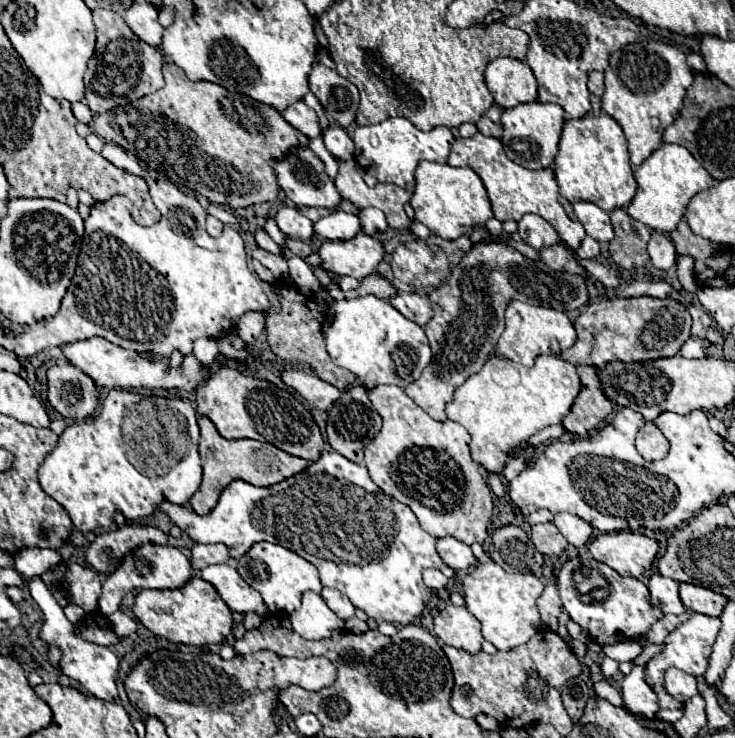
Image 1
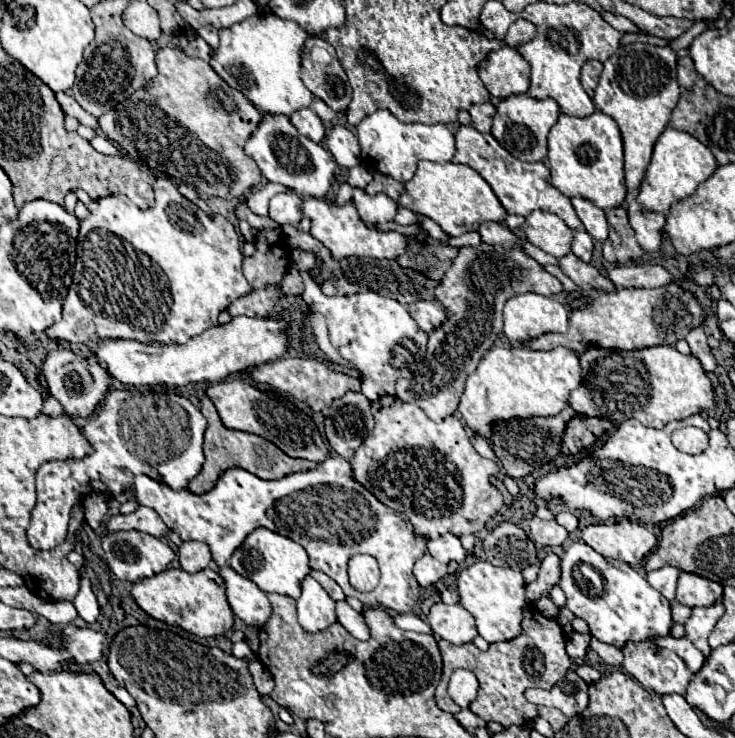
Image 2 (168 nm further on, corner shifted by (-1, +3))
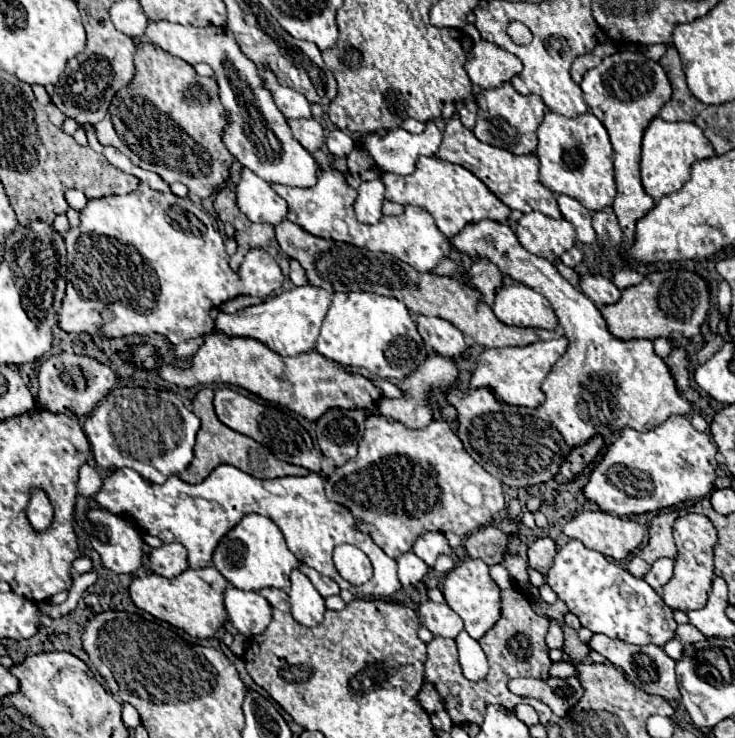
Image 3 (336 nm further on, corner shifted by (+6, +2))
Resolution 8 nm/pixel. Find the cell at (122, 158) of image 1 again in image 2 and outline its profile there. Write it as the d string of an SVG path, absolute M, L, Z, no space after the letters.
M98 134L90 144L92 144L100 154L110 154L110 156L120 154L120 150L114 146L114 142L112 142L112 140L108 140L108 138L106 138L106 136L102 136L102 134Z

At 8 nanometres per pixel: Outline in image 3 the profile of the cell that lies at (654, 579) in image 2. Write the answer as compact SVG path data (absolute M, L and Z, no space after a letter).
M663 557L663 559L655 561L653 567L651 567L651 571L645 575L645 581L647 581L657 593L661 593L663 585L673 577L673 563L675 563L673 559Z

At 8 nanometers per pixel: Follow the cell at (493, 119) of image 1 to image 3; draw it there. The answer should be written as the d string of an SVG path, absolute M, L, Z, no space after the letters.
M469 97L469 99L461 101L457 105L457 115L459 115L459 119L463 121L463 125L467 129L473 129L475 127L475 121L477 121L477 103L475 103L475 99Z

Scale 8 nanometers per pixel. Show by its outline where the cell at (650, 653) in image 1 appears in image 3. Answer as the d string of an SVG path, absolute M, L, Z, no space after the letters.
M687 623L687 625L679 625L677 627L677 637L681 639L681 643L695 643L695 641L703 641L703 633L699 633L699 629L695 629L695 625Z

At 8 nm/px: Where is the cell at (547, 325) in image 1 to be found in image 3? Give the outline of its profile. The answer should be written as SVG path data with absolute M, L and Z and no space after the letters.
M505 283L499 287L495 293L493 313L505 325L539 327L547 331L557 327L557 317L549 301L523 283Z

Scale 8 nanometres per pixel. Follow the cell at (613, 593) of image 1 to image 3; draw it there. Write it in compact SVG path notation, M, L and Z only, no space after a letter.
M571 539L557 551L555 563L547 573L547 585L569 607L569 611L579 617L581 625L593 633L605 633L607 637L633 645L659 647L675 637L677 623L661 595L643 579L637 579L617 563L607 561L601 553L587 549L581 541Z

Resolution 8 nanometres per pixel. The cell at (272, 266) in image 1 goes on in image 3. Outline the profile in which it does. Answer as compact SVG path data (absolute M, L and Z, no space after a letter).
M365 291L333 295L315 349L341 365L363 367L383 379L403 379L427 359L425 343L407 307L395 297Z

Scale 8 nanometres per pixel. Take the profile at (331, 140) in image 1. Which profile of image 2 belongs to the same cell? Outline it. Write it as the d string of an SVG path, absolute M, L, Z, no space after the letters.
M336 124L328 138L326 138L326 146L328 150L332 152L334 160L344 166L344 168L352 168L356 166L360 160L358 160L358 154L360 154L360 148L358 148L358 142L354 138L354 134L346 128L346 126L340 126Z

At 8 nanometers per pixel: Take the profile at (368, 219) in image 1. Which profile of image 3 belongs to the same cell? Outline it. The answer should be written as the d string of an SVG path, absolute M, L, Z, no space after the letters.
M381 179L363 181L359 185L359 197L355 201L355 215L361 223L377 223L381 219L381 203L383 203L383 183Z

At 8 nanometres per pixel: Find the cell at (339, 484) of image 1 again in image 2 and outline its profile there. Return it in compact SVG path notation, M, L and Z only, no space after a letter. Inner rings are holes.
M334 452L314 470L288 474L280 480L262 480L242 468L230 468L210 492L200 496L190 490L176 492L150 476L136 476L134 494L138 504L156 510L164 524L178 532L182 540L206 542L218 566L226 566L230 556L242 546L242 540L262 526L298 542L308 552L314 570L328 574L346 596L358 598L368 608L386 608L402 614L414 610L420 598L420 584L414 580L412 568L414 560L426 554L426 538L414 532L406 516L386 508L372 492L366 492L354 480L350 462ZM354 554L368 554L380 566L380 582L370 592L352 588L348 580L346 564Z

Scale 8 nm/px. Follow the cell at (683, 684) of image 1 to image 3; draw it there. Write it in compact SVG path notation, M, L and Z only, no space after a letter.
M595 633L591 639L589 639L589 649L591 651L597 651L599 655L603 655L609 663L613 663L615 667L621 667L625 671L625 675L639 687L643 689L645 693L651 693L651 695L659 695L667 701L675 699L679 701L681 695L679 695L679 687L677 687L677 679L675 679L675 661L663 651L663 647L657 647L657 645L643 645L643 647L637 647L637 645L627 645L625 641L615 641L607 635L601 635L601 633Z

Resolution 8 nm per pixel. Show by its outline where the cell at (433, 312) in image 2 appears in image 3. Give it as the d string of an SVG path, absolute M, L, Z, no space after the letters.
M413 317L417 323L417 329L423 337L423 341L427 343L427 347L431 347L437 355L447 357L447 359L457 359L457 357L465 357L469 351L469 345L465 343L465 335L451 325L445 319L439 317Z

